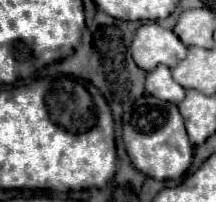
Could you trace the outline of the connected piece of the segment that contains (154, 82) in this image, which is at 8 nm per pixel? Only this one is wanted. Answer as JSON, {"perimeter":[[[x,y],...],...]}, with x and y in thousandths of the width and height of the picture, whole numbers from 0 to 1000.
{"perimeter":[[[727,327],[718,347],[681,366],[671,455],[764,505],[801,505],[801,515],[829,515],[856,475],[856,446],[801,396],[792,347],[773,327]]]}

